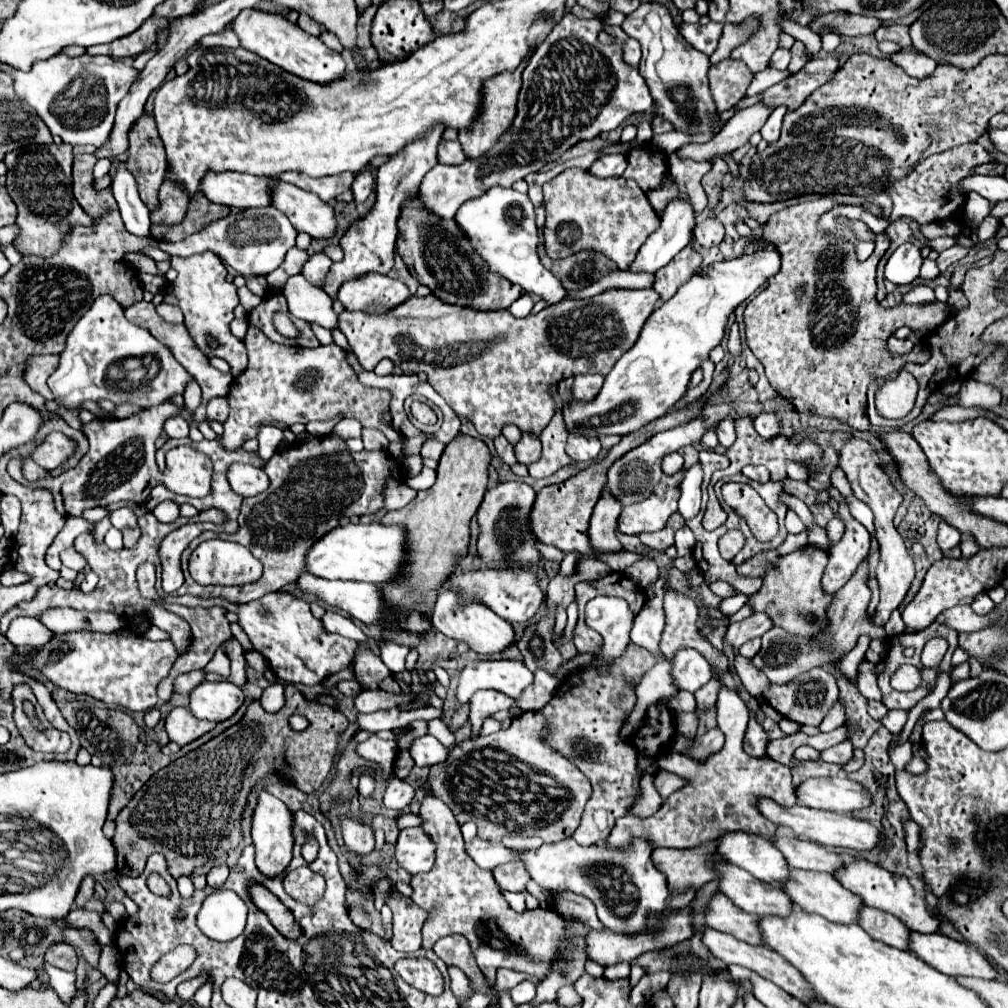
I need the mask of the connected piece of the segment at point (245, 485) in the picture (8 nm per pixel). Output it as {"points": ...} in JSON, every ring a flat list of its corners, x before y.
{"points":[[235,463,233,467,229,467,229,483,237,495,255,497,269,487,269,477,259,467]]}

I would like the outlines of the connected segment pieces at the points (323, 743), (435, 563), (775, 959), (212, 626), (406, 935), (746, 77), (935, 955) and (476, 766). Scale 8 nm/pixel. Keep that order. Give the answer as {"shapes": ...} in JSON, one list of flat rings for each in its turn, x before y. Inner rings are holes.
{"shapes":[[[295,685,285,687,285,705,277,713,267,713,259,699,251,701,245,715,239,723,225,729,221,735,209,739,205,745,201,745,195,751,185,753,183,757,175,759,161,771,157,771,131,799,131,803,117,815,117,831,113,835,113,843,117,849,117,871,121,875,139,875,145,869,145,861,151,853,163,853,169,859,171,873,179,879,183,875,191,875,195,869,209,861,219,861,223,855,227,855,231,849,235,849,241,841,241,823,243,809,247,805,247,797,251,789,265,779,267,775,295,775,297,789,303,793,313,793,323,785,327,779,333,759,337,755,341,735,347,729,349,721,345,715,339,715,334,708,307,701],[291,715,303,715,309,721,309,727,303,731,289,729,289,717]],[[459,433,447,443,439,467,437,481,433,487,419,491,417,497,399,511,383,515,383,525,401,523,407,535,407,561,401,577,383,587,383,601,393,611,423,611,431,617,439,589,459,567,469,547,469,523,477,507,483,501,487,489,487,473,491,463,489,447,475,437]],[[703,927,701,929,701,939,703,939,703,945,711,951,711,955,715,955,719,961,723,961,725,965,729,963,735,963,735,965,743,965,755,973,759,973,761,977,773,981,775,985,779,985,783,991,787,991,789,995,793,995,795,999,801,999,803,1003,807,1003,809,999,813,999,813,991,811,987,805,983,805,979,801,979,801,973,791,965,787,963,779,953,775,953,773,949,769,949,767,945,751,945,751,943,741,943,739,939,735,939,733,935,727,935,727,933,721,933,717,929,711,929,711,927]],[[167,605,167,611,175,613,177,617,181,617,183,621,189,623,191,627,191,645,187,647,187,653,179,655,177,661,173,663,169,675,157,685,157,697,161,701,169,701,171,693,173,693,173,679,181,673,187,673,187,671,193,671,193,669,203,669,215,655,217,647,231,637,231,631,229,631,229,621,225,619,225,609,223,607,211,607,211,609,203,609,203,607,195,607,195,609,189,609,189,607,181,607,181,605]],[[395,891,389,893,385,903,393,911,393,947,401,953,415,953,421,949,421,927,427,919,425,911,417,907,409,897,403,897]],[[721,61,709,71,709,83,717,109,723,113,731,109,739,99,745,97,745,91,753,79,753,73,741,61]],[[911,931,909,951,945,975,965,975,981,979,997,977,997,971,989,965,987,957,977,951,977,947,955,941,941,933]],[[527,711,525,715,515,719,509,729,499,729,497,733,487,737,461,741,449,751,447,761,431,767,427,779,431,795,441,799,453,811,459,825,467,821,477,823,479,839,489,843,501,843,505,835,513,835,519,831,537,835,545,843,557,843,571,837,581,821,581,813,587,801,591,799,591,783,577,767,573,767,569,759,541,741,543,725,543,715]]]}

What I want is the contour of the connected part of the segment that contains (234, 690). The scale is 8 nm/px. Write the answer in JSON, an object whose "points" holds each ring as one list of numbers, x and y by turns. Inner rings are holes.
{"points":[[203,681,191,691,189,709,197,719,219,723,231,717,241,707,243,697,243,691,233,683]]}

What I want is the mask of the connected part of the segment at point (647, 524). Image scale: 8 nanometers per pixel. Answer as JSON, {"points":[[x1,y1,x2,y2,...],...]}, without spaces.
{"points":[[681,467,671,475,663,475,649,499,633,507,625,507,619,515,619,529,627,535,663,529,667,519,677,511,677,501,681,493,679,487,685,479,685,473,687,469]]}

